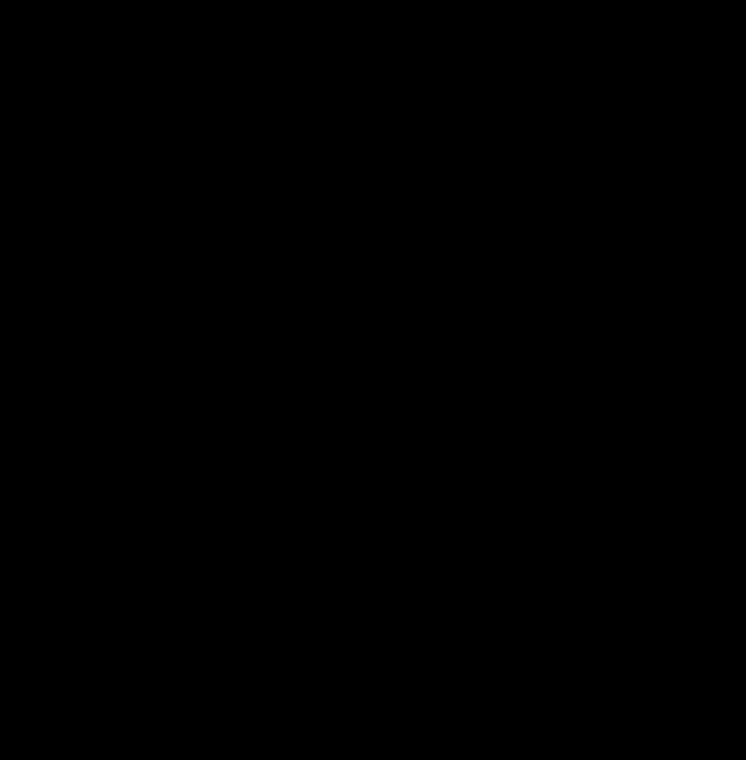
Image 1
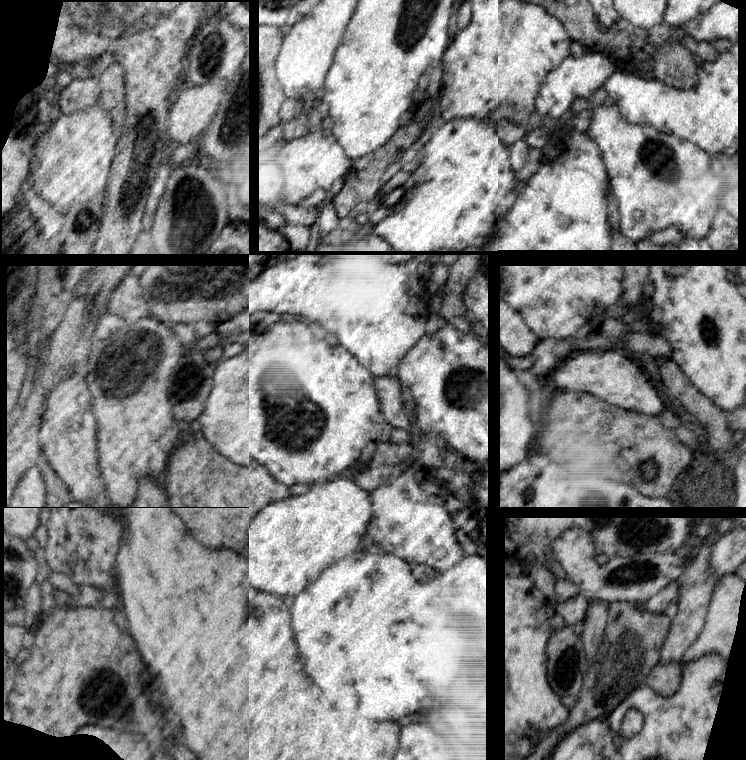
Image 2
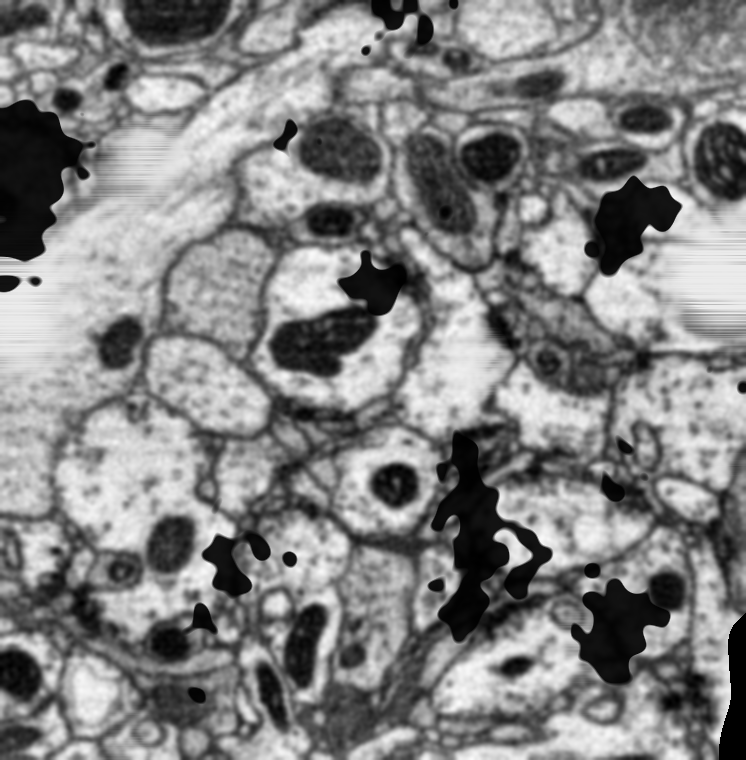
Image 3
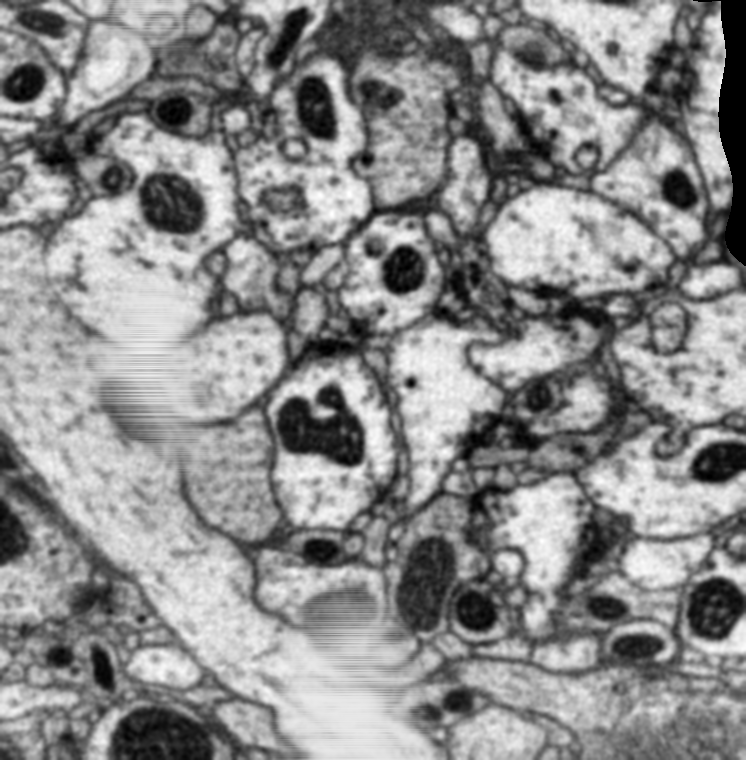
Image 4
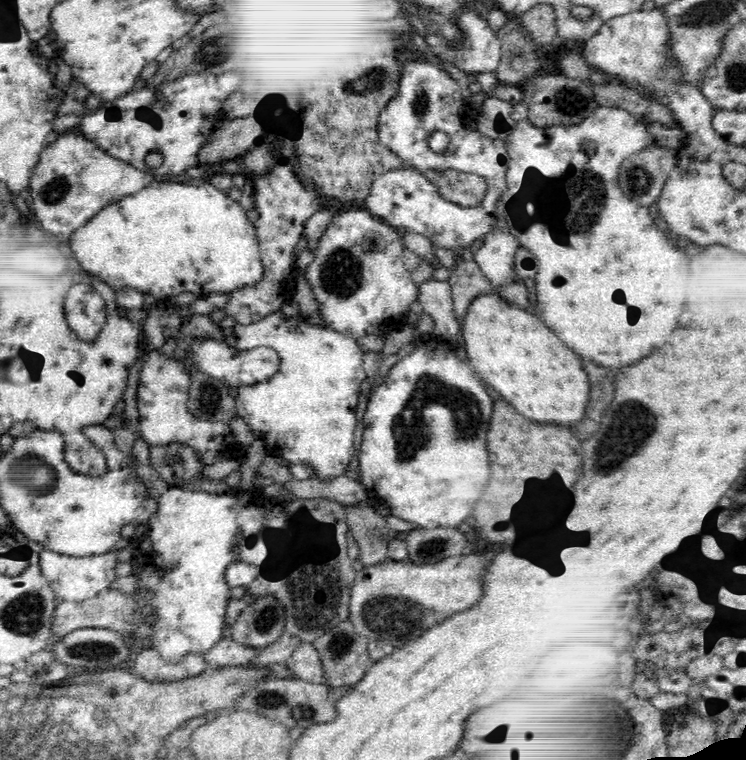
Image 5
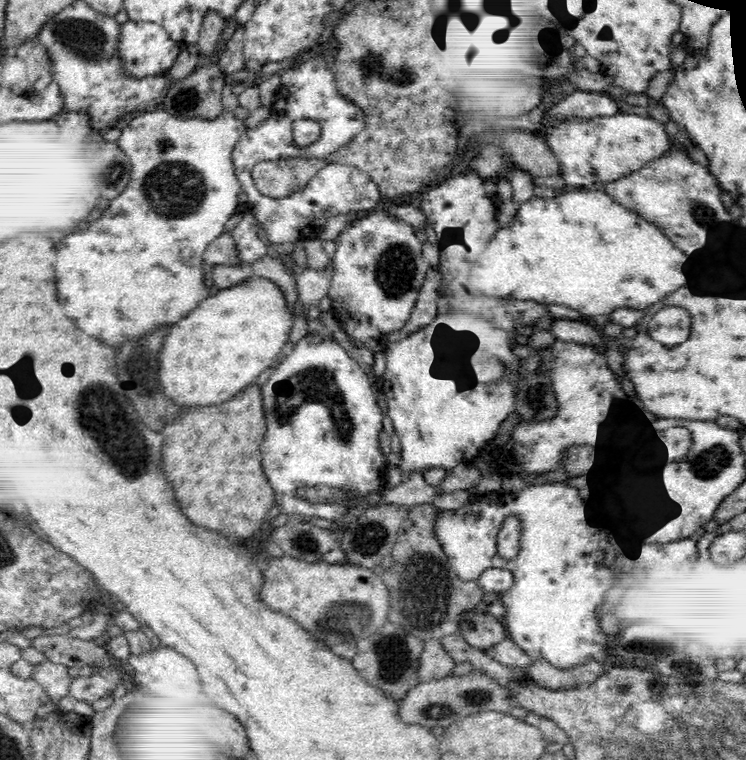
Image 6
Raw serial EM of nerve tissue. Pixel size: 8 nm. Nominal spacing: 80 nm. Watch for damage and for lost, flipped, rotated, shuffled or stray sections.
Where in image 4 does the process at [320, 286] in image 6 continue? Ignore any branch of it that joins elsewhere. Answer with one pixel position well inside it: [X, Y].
[310, 311]

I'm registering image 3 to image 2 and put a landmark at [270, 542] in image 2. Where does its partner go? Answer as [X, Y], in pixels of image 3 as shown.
[183, 356]

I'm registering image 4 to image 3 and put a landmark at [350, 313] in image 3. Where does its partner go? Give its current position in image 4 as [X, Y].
[344, 460]

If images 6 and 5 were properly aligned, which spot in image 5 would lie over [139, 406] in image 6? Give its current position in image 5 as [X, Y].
[598, 418]

